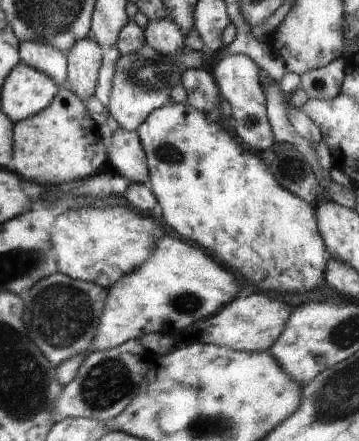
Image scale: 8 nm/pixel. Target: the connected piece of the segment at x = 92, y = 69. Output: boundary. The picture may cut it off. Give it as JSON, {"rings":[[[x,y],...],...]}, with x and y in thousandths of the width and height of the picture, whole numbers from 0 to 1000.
{"rings":[[[240,86],[217,91],[184,127],[192,129],[192,204],[237,229],[265,213],[284,109],[262,86]]]}

